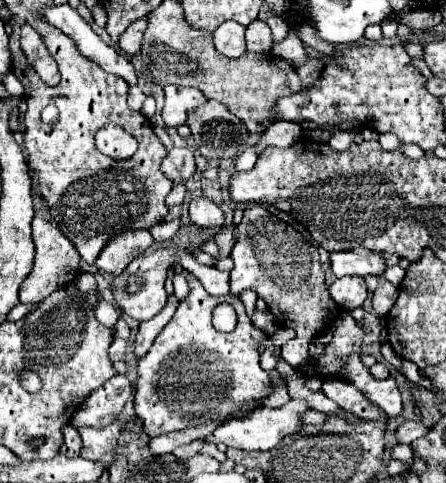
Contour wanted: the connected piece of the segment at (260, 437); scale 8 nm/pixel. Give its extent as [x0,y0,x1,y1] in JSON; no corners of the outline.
[173,401,307,461]

